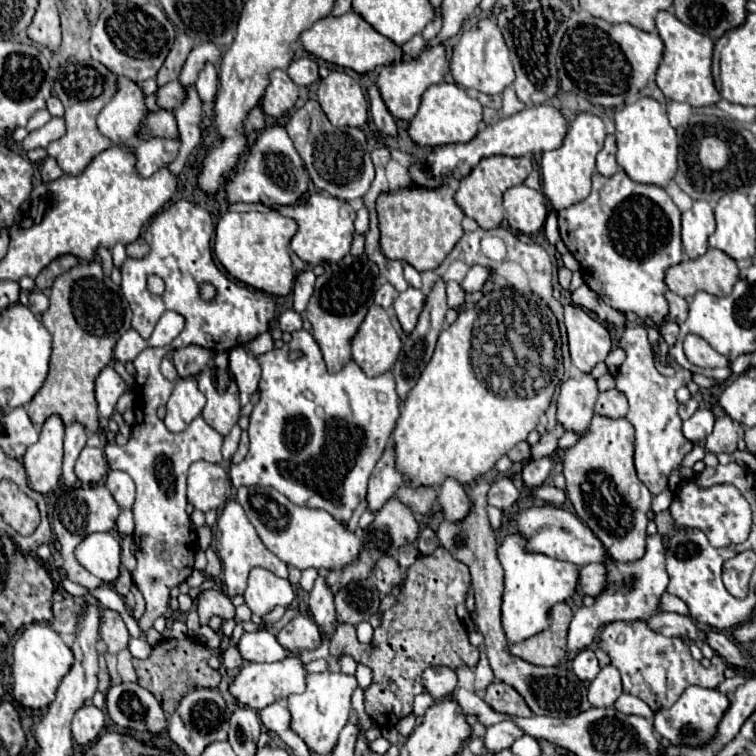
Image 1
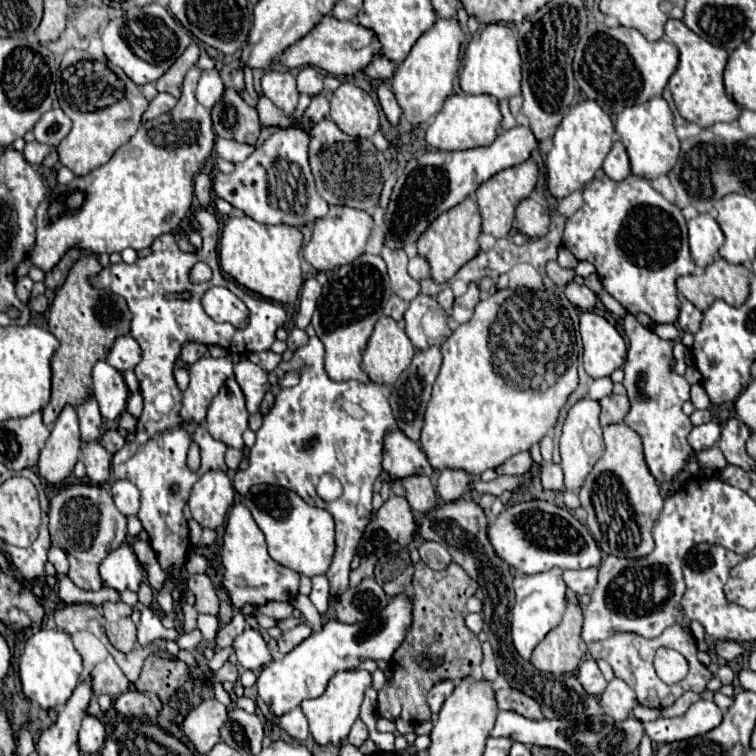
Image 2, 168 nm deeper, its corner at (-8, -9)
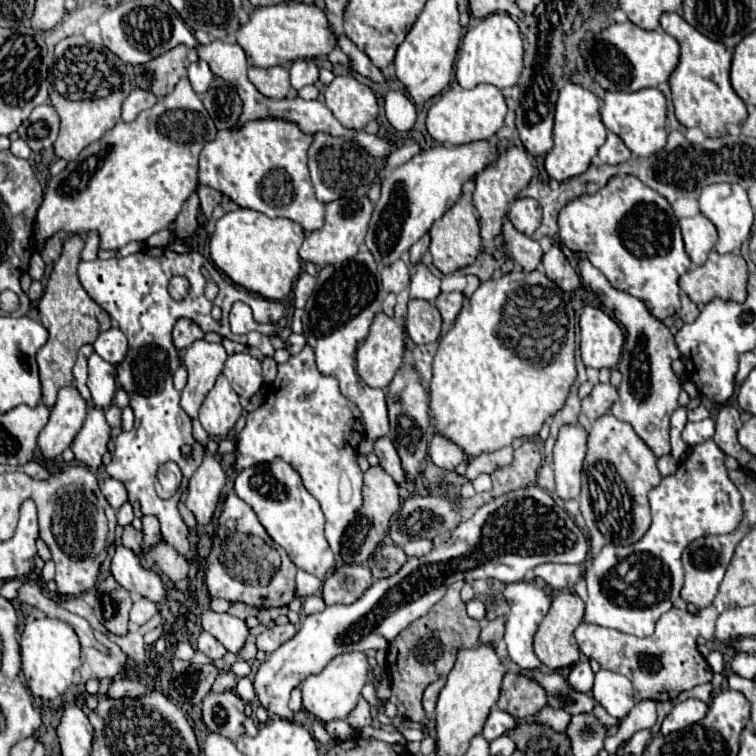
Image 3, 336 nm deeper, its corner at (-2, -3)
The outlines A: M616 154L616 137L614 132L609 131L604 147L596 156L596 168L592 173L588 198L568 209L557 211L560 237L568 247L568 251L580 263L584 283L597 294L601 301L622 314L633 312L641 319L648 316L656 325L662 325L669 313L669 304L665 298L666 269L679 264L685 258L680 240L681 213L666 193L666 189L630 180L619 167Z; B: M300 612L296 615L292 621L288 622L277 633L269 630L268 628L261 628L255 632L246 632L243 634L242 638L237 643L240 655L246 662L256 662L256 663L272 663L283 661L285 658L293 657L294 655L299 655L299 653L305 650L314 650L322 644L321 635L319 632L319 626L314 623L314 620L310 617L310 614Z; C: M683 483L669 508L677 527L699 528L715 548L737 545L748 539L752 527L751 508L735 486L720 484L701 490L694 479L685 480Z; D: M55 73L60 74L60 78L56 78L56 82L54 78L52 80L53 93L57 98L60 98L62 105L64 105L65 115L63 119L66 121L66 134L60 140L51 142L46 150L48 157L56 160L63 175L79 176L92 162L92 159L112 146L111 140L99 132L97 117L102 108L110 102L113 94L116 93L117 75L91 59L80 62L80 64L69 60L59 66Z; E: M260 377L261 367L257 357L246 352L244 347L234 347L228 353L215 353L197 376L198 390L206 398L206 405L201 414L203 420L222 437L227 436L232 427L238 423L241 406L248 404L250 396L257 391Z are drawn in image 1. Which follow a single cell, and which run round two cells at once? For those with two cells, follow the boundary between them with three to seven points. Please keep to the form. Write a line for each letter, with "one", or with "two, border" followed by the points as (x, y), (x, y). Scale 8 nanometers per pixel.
A: two, border (620, 168), (609, 176), (603, 175), (597, 170), (595, 171)
B: two, border (276, 633), (277, 639), (295, 654)
C: one
D: one
E: two, border (227, 353), (228, 370), (237, 386), (239, 403), (241, 405)

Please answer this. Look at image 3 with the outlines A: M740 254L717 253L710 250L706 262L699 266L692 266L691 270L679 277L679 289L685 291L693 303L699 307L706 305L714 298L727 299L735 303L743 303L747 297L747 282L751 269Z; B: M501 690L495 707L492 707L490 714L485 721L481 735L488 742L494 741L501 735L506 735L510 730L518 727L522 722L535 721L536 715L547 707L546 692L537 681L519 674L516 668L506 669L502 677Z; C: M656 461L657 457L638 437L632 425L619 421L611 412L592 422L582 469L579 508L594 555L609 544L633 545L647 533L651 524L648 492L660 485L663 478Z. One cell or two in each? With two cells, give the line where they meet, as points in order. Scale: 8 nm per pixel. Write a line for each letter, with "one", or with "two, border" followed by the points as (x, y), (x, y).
A: one
B: two, border (495, 705), (509, 712), (523, 721)
C: one

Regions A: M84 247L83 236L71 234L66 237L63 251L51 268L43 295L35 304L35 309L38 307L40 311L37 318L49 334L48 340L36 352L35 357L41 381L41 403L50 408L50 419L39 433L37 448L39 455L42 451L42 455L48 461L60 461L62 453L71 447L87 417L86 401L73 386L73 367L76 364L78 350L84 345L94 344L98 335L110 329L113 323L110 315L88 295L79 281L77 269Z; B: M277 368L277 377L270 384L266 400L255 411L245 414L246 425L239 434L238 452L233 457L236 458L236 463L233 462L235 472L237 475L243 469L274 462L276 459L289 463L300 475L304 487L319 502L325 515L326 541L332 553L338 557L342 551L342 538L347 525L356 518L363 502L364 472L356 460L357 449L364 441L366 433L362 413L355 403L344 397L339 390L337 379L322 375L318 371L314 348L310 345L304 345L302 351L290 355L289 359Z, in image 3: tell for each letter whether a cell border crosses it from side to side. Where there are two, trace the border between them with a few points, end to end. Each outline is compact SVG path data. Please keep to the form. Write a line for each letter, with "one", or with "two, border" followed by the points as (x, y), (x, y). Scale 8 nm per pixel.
A: two, border (72, 386), (63, 386), (57, 392), (51, 408)
B: one

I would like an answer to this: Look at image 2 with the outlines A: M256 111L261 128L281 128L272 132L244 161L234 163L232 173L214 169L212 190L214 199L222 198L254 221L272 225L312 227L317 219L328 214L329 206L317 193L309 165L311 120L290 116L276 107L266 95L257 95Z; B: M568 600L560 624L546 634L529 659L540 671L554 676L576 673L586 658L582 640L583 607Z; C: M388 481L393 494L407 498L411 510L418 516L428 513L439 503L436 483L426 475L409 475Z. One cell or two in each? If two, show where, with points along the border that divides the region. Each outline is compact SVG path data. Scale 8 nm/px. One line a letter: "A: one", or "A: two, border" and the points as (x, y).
A: two, border (281, 129), (295, 125), (301, 127), (308, 134)
B: one
C: one

